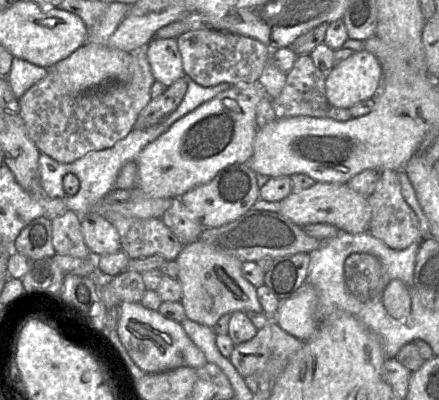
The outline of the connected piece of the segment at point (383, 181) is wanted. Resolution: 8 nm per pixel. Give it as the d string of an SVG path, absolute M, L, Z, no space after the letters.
M380 169L374 192L367 198L371 207L368 232L393 249L405 249L415 241L422 241L419 220L401 193L399 170Z

